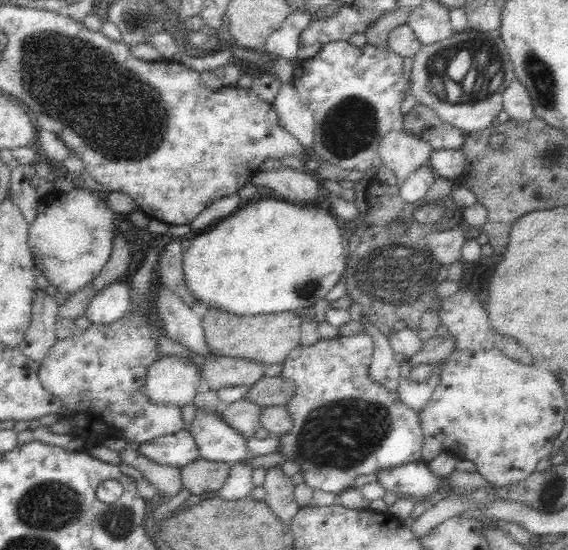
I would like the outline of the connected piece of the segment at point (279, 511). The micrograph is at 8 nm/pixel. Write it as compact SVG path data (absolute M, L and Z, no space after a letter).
M274 465L266 470L264 485L266 495L262 499L281 524L290 524L297 516L300 507L293 495L291 477L287 477L281 471L281 466Z

